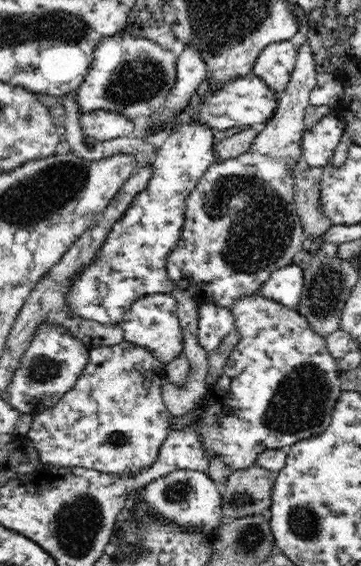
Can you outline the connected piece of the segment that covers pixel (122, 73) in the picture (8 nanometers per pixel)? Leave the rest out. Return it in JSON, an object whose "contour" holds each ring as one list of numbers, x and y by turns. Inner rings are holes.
{"contour":[[122,30,97,43,94,58,86,78,76,94,76,105,83,114,107,110,121,114,131,121,151,117,161,109,176,82,178,57,161,44,145,36,131,35]]}

